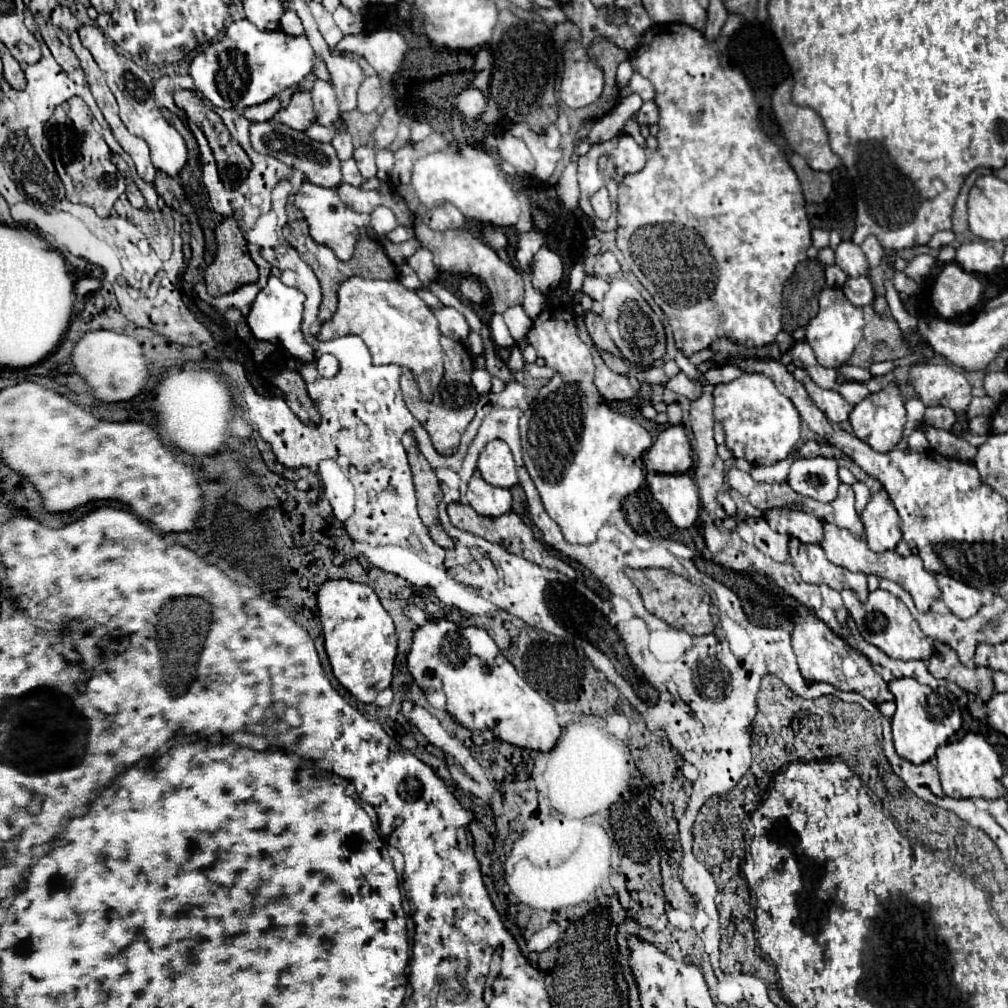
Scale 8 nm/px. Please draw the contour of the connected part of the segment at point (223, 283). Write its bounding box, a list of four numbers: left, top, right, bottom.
[204,219,258,297]

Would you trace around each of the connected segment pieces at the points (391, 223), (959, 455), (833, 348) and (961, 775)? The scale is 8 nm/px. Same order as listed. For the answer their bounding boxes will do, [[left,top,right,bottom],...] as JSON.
[[372,205,398,239],[922,425,976,463],[806,287,862,367],[936,733,1006,799]]

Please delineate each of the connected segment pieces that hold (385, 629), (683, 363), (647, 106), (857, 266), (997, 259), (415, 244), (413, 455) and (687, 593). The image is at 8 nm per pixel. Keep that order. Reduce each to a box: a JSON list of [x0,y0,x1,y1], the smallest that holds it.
[[318,579,398,703],[674,353,702,379],[636,101,660,125],[836,241,868,277],[954,241,1002,273],[382,239,420,267],[402,431,454,549],[626,569,714,637]]

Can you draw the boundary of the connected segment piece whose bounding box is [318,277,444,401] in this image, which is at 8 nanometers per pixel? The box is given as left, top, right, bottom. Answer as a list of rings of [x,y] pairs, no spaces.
[[[362,277],[346,279],[338,289],[338,311],[332,321],[322,325],[320,341],[338,339],[344,335],[360,335],[370,349],[374,365],[408,367],[420,387],[422,399],[432,401],[436,387],[442,381],[442,347],[440,329],[432,309],[414,291],[406,289],[398,279],[374,281]]]

